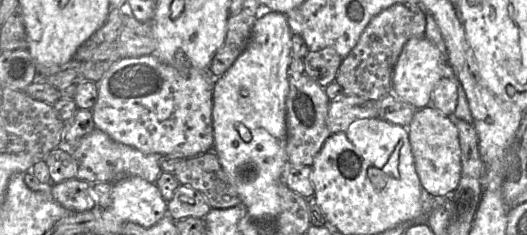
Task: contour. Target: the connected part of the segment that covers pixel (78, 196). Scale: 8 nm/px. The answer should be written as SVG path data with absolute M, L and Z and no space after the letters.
M76 178L52 184L51 195L64 208L77 213L96 206L90 184Z

